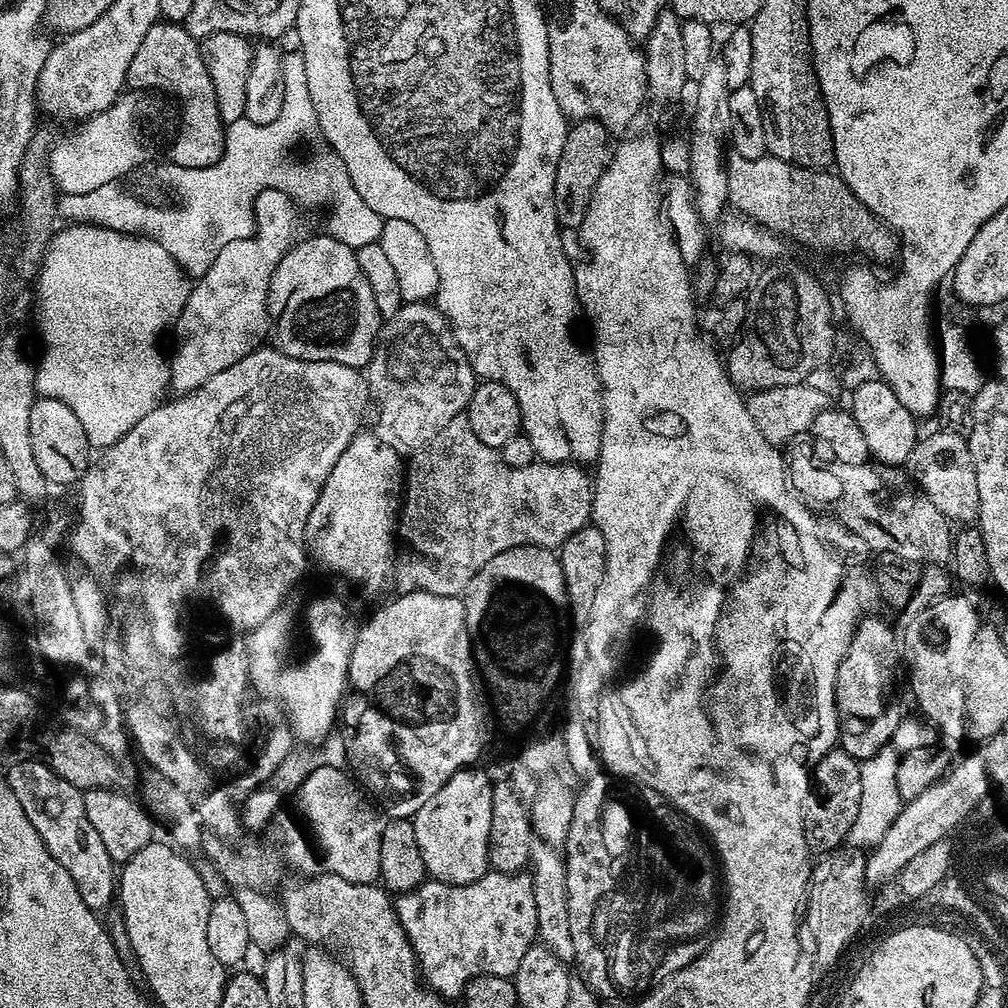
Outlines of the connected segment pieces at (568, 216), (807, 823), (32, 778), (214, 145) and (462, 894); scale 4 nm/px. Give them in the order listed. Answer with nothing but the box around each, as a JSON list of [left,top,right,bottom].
[[554,120,610,230],[804,746,862,854],[6,760,118,910],[127,22,225,168],[394,871,537,1002]]

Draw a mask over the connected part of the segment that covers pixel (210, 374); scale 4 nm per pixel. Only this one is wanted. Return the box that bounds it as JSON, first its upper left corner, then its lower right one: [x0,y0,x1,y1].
[170,192,300,393]

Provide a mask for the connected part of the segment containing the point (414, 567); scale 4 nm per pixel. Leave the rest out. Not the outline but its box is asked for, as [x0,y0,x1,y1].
[394,414,594,596]

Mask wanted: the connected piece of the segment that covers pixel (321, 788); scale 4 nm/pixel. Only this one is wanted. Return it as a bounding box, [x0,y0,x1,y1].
[294,764,382,884]

